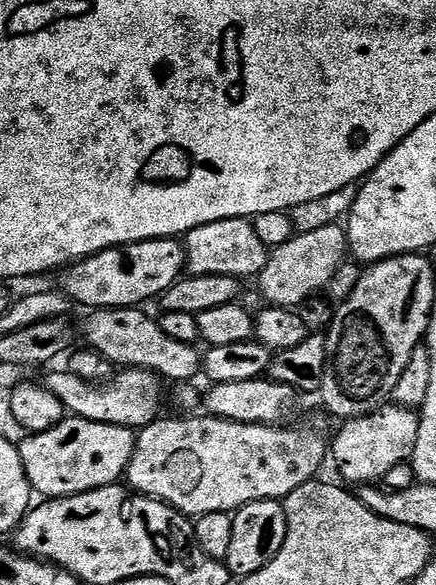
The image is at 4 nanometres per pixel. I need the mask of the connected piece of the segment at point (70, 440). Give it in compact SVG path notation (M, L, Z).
M67 416L60 424L48 428L44 432L27 436L18 446L18 451L24 464L24 472L30 481L31 491L38 493L39 490L43 494L41 497L49 500L76 496L84 492L92 492L96 488L115 485L121 479L118 477L121 474L123 477L129 471L135 441L136 434L131 427Z

